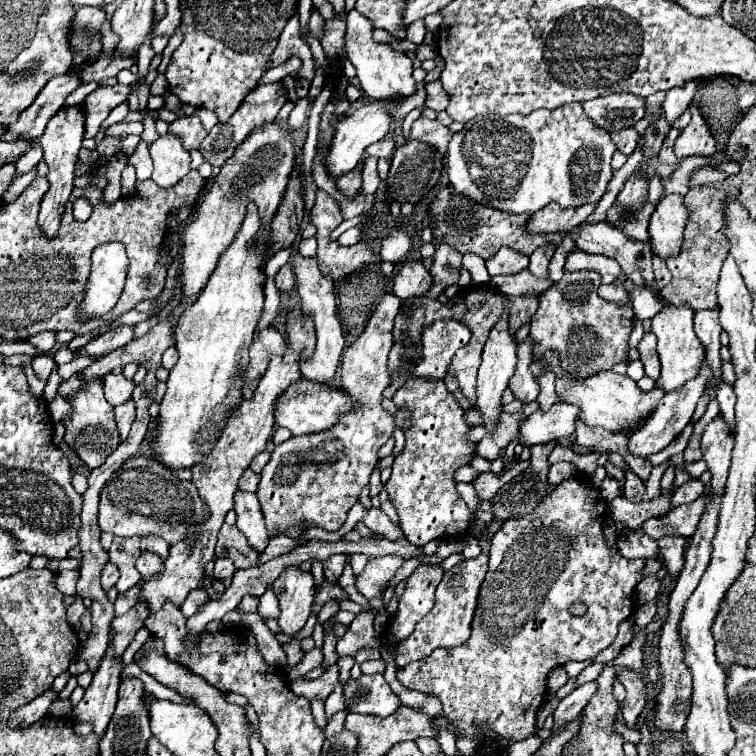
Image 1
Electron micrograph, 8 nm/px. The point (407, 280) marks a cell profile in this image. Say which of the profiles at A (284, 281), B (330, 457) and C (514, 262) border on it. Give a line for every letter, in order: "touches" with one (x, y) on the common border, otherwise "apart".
A: apart
B: touches (397, 296)
C: apart

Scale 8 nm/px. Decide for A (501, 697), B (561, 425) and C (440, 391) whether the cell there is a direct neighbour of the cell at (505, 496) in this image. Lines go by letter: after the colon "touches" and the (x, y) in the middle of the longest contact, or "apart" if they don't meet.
A: touches (531, 511)
B: touches (543, 443)
C: apart

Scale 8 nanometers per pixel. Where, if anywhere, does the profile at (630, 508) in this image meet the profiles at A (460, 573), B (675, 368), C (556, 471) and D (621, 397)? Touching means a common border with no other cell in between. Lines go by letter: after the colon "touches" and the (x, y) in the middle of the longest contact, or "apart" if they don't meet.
A: apart
B: apart
C: apart
D: apart

